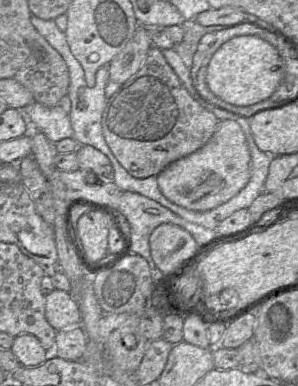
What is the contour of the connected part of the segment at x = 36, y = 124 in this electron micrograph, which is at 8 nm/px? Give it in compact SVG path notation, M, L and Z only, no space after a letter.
M34 102L22 112L31 128L44 133L53 144L74 136L70 116L59 106L47 107Z

